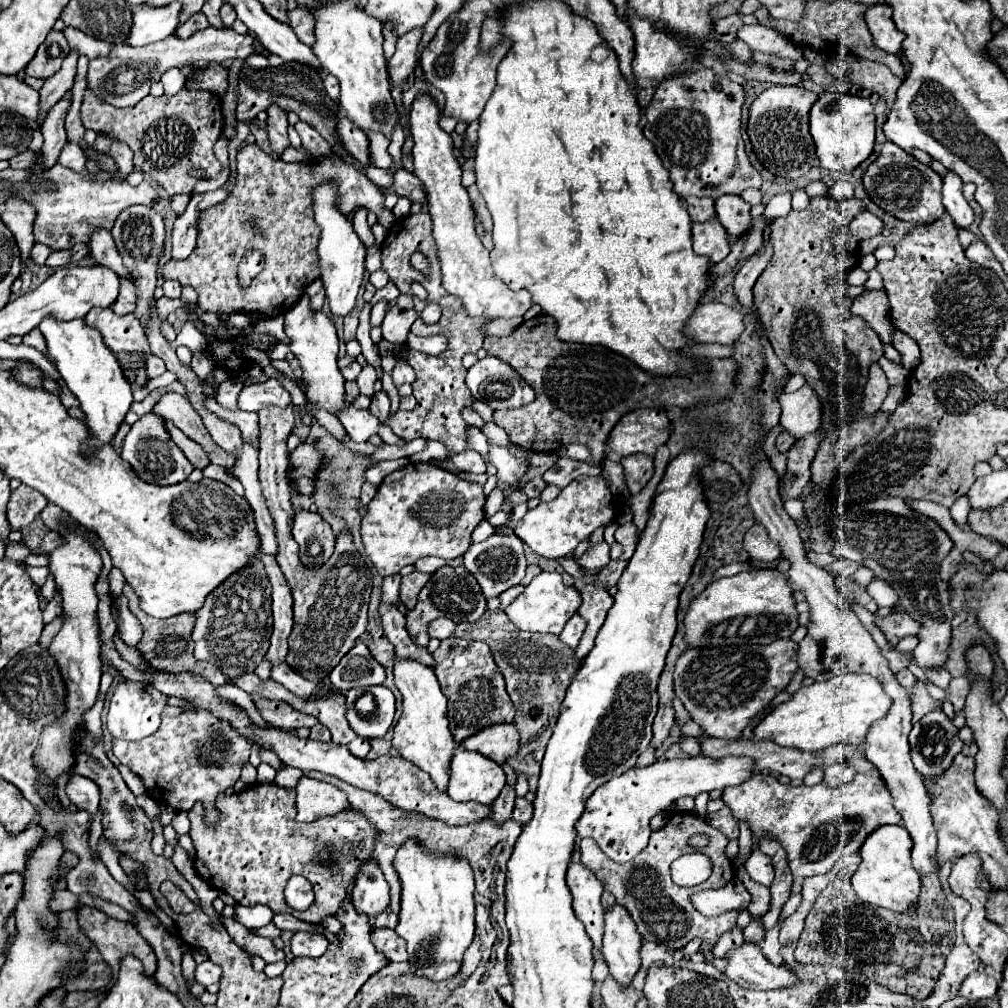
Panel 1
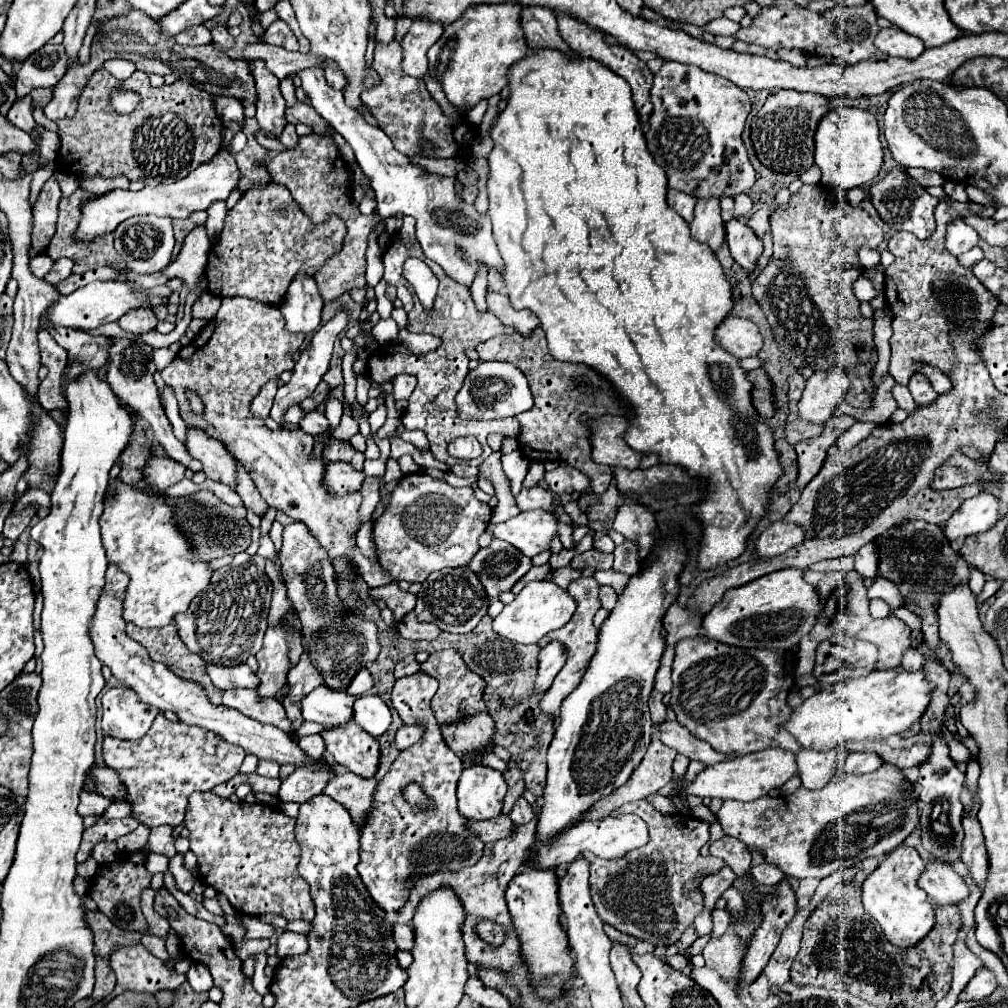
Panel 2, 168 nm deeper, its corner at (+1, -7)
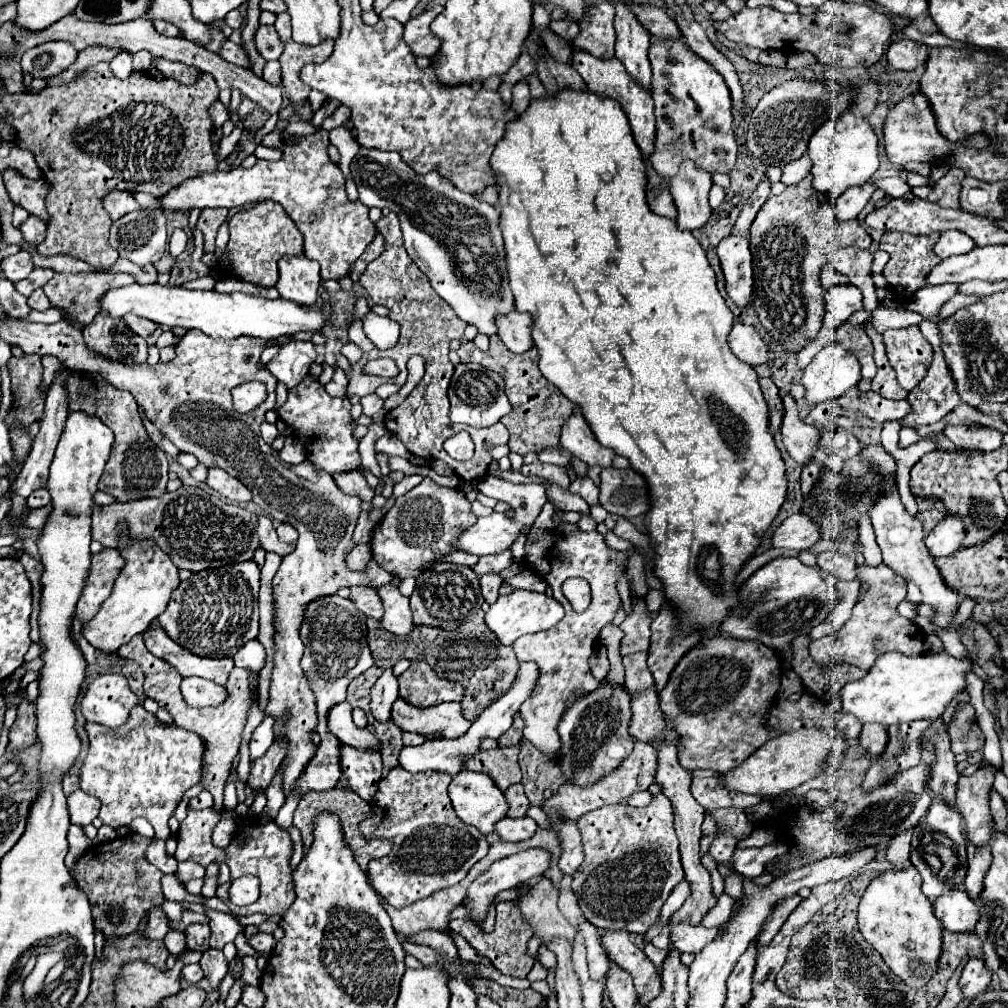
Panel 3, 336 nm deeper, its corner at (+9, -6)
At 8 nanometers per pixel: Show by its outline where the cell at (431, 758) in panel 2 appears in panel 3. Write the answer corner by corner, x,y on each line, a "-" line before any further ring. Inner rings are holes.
396,766
380,780
378,792
372,800
374,816
360,824
360,832
370,838
392,838
394,848
386,858
370,862
372,888
394,908
408,906
416,900
428,898
432,892
460,882
468,870
488,854
488,838
476,828
466,826
452,810
448,798
450,774
420,772
412,774

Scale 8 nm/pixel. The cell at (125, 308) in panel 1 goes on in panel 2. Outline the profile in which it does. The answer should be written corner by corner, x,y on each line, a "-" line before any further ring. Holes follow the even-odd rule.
132,309
132,313
126,313
124,317
118,319
118,325
130,333
150,331
156,327
156,323
158,323
156,315
150,311
144,311
144,309

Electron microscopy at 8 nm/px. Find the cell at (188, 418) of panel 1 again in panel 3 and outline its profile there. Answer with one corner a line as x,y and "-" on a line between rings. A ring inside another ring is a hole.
212,468
208,470
208,480
206,484
216,490
218,494
222,494
226,500
230,502
250,502
252,500
252,492
234,476
230,476
226,470
220,468

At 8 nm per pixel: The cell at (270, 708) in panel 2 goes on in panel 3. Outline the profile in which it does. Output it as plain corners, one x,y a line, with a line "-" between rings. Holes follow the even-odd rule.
184,678
180,684
184,700
194,706
218,706
226,700
226,692
220,684
204,678

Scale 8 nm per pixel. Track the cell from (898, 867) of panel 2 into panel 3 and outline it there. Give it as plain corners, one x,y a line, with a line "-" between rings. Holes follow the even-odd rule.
910,866
908,870
900,870
900,872
888,870
870,882
858,908
858,928
864,940
882,956
888,968
892,968
892,972
910,988
922,988
932,978
932,972
936,972
936,964
940,960
940,948
942,948
942,924
940,920
936,920
932,902
922,894
920,886
922,886
922,880
916,868

